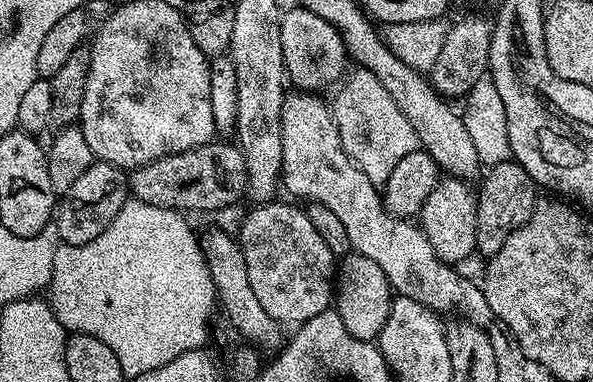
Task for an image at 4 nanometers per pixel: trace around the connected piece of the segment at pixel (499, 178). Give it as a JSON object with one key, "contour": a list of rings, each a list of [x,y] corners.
{"contour":[[[514,160],[492,165],[482,175],[479,184],[480,186],[477,186],[475,249],[480,255],[483,253],[484,259],[488,259],[497,252],[501,252],[501,244],[505,244],[507,237],[517,228],[521,228],[521,224],[525,224],[529,220],[537,201],[537,195],[535,195],[537,187],[529,176],[529,172],[525,172],[525,168],[521,168]]]}

